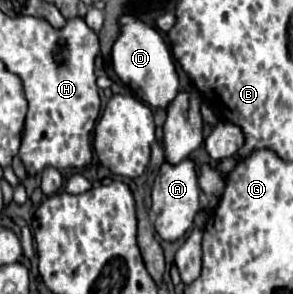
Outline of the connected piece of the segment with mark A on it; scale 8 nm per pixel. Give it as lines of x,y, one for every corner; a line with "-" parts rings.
182,160
176,166
162,164
160,174
158,174
158,178
154,182
154,188
152,188
152,212
156,214
154,228
156,228
156,232
162,240
176,242
176,240
184,238
184,234
192,228
194,218
200,210
198,194
200,194
198,174
196,174
196,168
194,168
192,160

